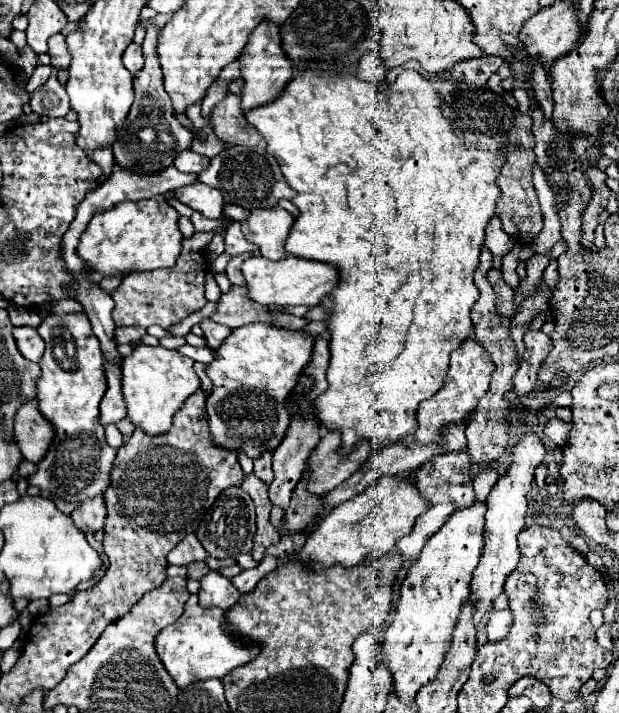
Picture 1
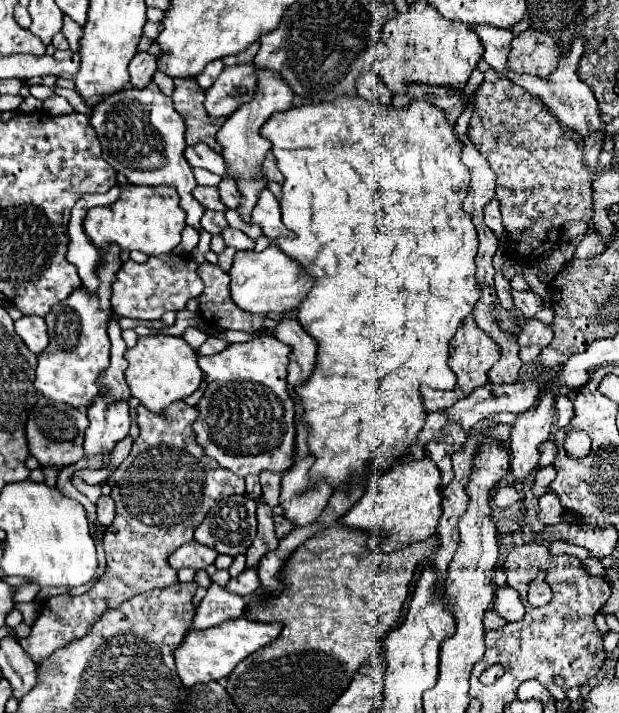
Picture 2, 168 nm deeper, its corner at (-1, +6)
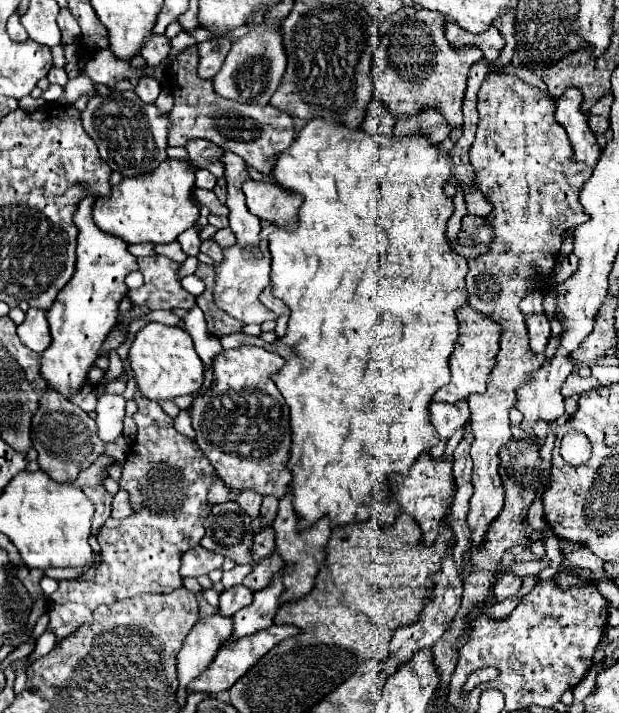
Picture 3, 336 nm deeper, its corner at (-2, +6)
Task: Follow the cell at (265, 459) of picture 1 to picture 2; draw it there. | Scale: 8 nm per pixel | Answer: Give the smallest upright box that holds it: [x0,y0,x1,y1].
[259,471,283,507]

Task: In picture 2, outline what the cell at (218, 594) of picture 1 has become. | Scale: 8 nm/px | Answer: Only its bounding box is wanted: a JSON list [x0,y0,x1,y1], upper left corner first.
[193,583,249,629]

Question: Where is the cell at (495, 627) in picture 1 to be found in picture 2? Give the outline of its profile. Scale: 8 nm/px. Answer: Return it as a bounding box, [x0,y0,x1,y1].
[493,585,523,623]

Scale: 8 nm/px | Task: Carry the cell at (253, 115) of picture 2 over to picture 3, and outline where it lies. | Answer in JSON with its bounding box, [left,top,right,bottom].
[214,151,276,323]

